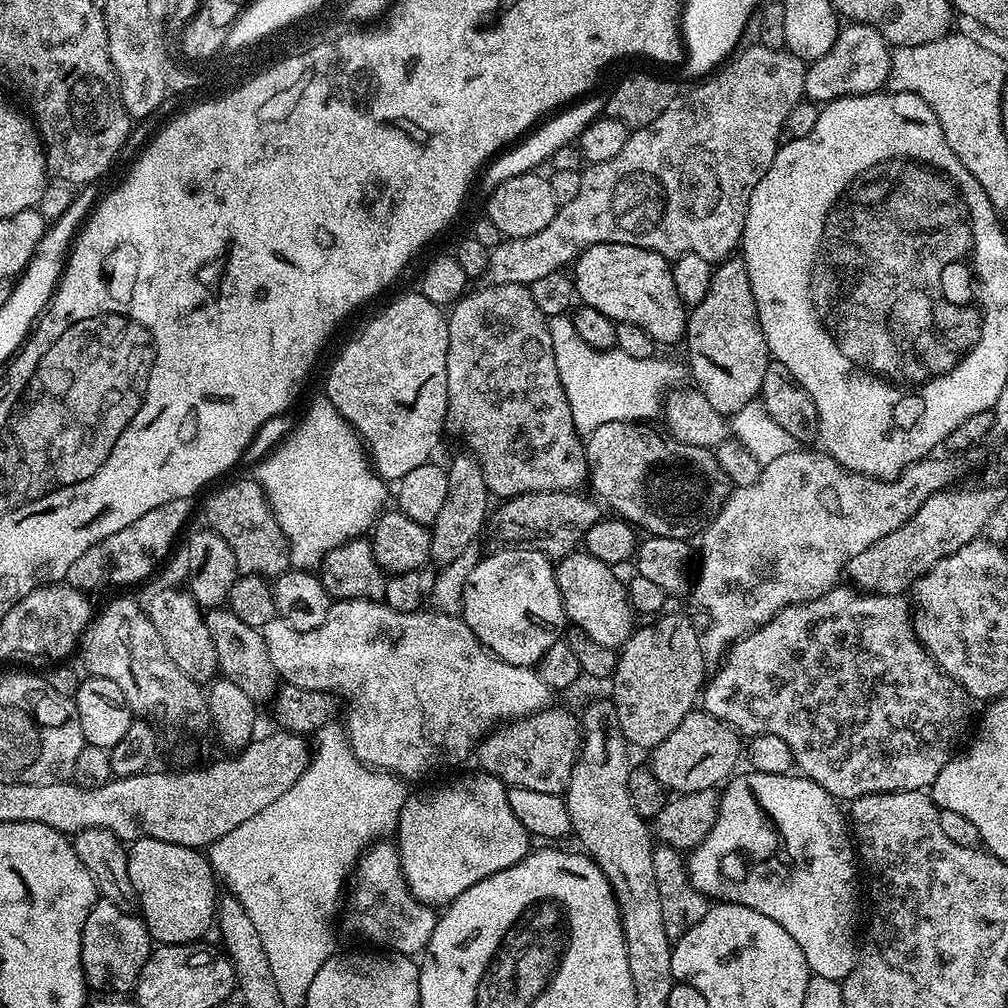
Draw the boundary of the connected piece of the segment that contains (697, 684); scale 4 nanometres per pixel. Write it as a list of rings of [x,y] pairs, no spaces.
[[[664,614],[651,622],[644,622],[648,624],[642,625],[641,628],[639,625],[618,652],[616,672],[618,677],[620,676],[620,685],[610,693],[610,699],[616,707],[616,717],[622,734],[633,749],[657,748],[665,738],[674,734],[674,730],[678,730],[678,722],[682,722],[682,718],[686,718],[686,714],[690,714],[697,707],[698,697],[706,684],[706,661],[701,633],[698,628],[696,632],[695,626],[686,617],[668,615]]]

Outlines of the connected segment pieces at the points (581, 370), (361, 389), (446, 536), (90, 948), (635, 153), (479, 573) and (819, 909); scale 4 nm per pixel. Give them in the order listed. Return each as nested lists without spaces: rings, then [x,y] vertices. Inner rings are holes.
[[[571,315],[553,316],[549,319],[550,342],[554,342],[554,362],[558,366],[558,378],[566,390],[576,431],[592,432],[606,422],[652,422],[662,412],[666,393],[685,383],[686,368],[676,360],[630,358],[619,350],[601,350],[586,346],[574,330]]]
[[[412,290],[409,296],[400,296],[385,312],[380,312],[364,329],[360,332],[357,340],[352,340],[340,352],[340,357],[332,364],[332,369],[328,372],[328,381],[324,388],[326,398],[335,406],[340,414],[346,418],[346,422],[352,425],[356,435],[366,445],[367,455],[377,476],[385,482],[398,482],[410,470],[415,470],[418,466],[429,463],[433,459],[432,451],[440,444],[440,435],[445,435],[444,419],[448,409],[448,391],[446,390],[446,354],[448,353],[448,318],[445,309],[439,304],[430,302],[425,296],[421,296],[419,291]]]
[[[463,454],[456,456],[452,464],[447,465],[448,485],[446,486],[446,498],[442,502],[442,510],[438,518],[430,526],[432,534],[432,555],[433,561],[437,560],[437,565],[443,566],[454,562],[462,550],[473,547],[477,543],[480,531],[485,531],[490,520],[490,493],[486,486],[486,478],[482,478],[482,470],[475,456]]]
[[[100,898],[87,915],[83,927],[82,958],[85,983],[89,989],[106,994],[131,991],[142,966],[151,956],[152,939],[141,917],[124,912],[118,905]]]
[[[759,43],[752,48],[737,51],[719,71],[709,75],[703,81],[704,92],[700,92],[696,88],[696,100],[692,100],[692,104],[688,104],[688,108],[684,108],[681,112],[669,113],[668,116],[664,116],[664,120],[657,120],[656,124],[635,129],[629,135],[626,146],[622,146],[622,150],[618,150],[618,154],[614,154],[614,158],[610,158],[610,162],[585,167],[582,172],[582,186],[578,190],[578,195],[571,202],[566,202],[557,207],[554,218],[550,218],[550,226],[546,226],[542,230],[538,230],[538,234],[530,234],[526,238],[506,238],[497,248],[491,249],[488,253],[488,268],[484,272],[483,279],[488,284],[497,284],[498,286],[510,286],[511,284],[527,286],[534,283],[536,279],[542,278],[545,274],[567,269],[569,265],[577,260],[585,248],[595,244],[642,246],[646,250],[660,252],[669,258],[685,256],[686,254],[698,254],[698,258],[706,258],[709,262],[729,259],[735,253],[732,251],[735,248],[737,251],[741,247],[744,238],[746,214],[750,206],[750,194],[754,194],[754,186],[758,186],[758,182],[762,182],[766,170],[772,168],[776,151],[780,149],[786,114],[790,114],[790,110],[794,110],[794,106],[805,99],[805,82],[805,61],[799,60],[794,53],[784,48],[768,48],[765,44]]]
[[[504,546],[496,551],[500,552],[493,556],[485,555],[476,563],[474,570],[470,570],[470,578],[466,578],[464,587],[462,619],[468,623],[481,644],[499,660],[523,668],[539,665],[547,651],[560,642],[566,632],[564,603],[556,585],[553,561],[533,548]]]
[[[751,770],[745,772],[745,776],[733,775],[723,785],[722,795],[720,796],[720,813],[716,815],[716,821],[710,830],[710,834],[698,847],[687,853],[686,863],[690,882],[703,896],[709,897],[713,901],[750,906],[750,910],[758,910],[758,914],[766,914],[766,918],[774,918],[774,922],[778,922],[778,926],[782,926],[782,930],[786,930],[786,934],[790,934],[790,938],[794,938],[794,942],[798,942],[811,975],[842,982],[852,972],[858,955],[858,936],[856,940],[855,928],[858,853],[854,847],[853,837],[850,835],[849,825],[846,823],[845,813],[844,816],[840,813],[841,805],[835,796],[831,796],[826,790],[822,790],[822,786],[818,786],[803,774],[779,776],[778,774],[762,774]]]

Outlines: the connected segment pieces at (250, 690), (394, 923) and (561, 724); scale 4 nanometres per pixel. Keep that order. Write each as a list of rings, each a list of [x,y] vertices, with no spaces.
[[[227,606],[207,609],[204,620],[213,635],[214,646],[217,647],[217,662],[222,676],[234,682],[255,702],[271,701],[277,693],[278,677],[276,663],[266,650],[263,631],[246,626],[246,622],[242,622],[242,618],[238,618],[238,614],[234,614]]]
[[[377,842],[360,857],[354,869],[354,879],[346,896],[342,920],[343,916],[345,926],[350,931],[357,932],[362,939],[369,940],[372,944],[381,944],[384,947],[381,949],[389,953],[415,957],[428,947],[438,912],[433,905],[414,898],[408,889],[395,843]]]
[[[549,706],[497,727],[478,745],[479,767],[497,776],[508,788],[538,790],[559,796],[567,793],[576,761],[580,758],[582,724],[572,712]]]

